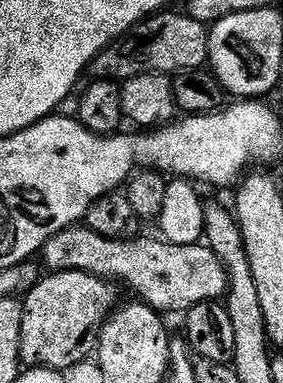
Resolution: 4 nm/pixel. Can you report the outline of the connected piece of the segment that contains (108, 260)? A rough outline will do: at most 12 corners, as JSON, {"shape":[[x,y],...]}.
{"shape":[[86,225],[46,242],[50,272],[127,283],[156,312],[186,313],[227,291],[204,244]]}

